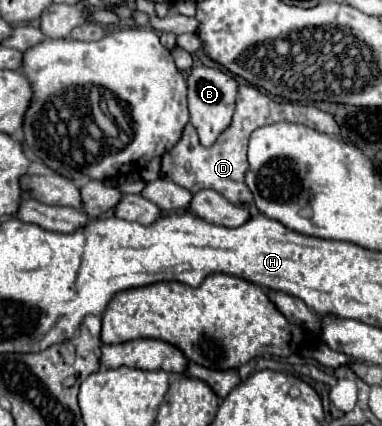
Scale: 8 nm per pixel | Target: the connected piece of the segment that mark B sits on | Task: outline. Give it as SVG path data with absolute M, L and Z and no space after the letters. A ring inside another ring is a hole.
M196 66L188 74L188 112L190 112L190 122L198 132L200 144L202 146L212 146L224 126L232 122L232 110L234 110L234 100L236 100L236 90L238 84L234 82L232 74L222 72L218 68L206 68L206 66Z

